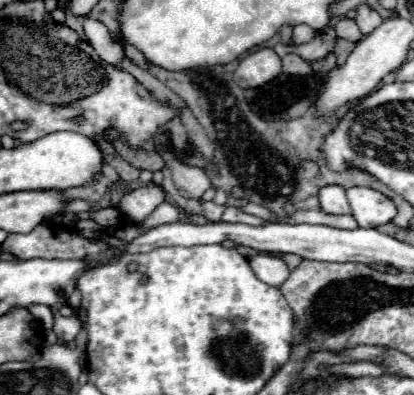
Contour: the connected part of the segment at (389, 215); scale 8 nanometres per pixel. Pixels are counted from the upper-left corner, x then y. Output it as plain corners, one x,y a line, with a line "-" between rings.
351,187
347,189
347,199
359,227
379,227
397,215
393,201
371,187

